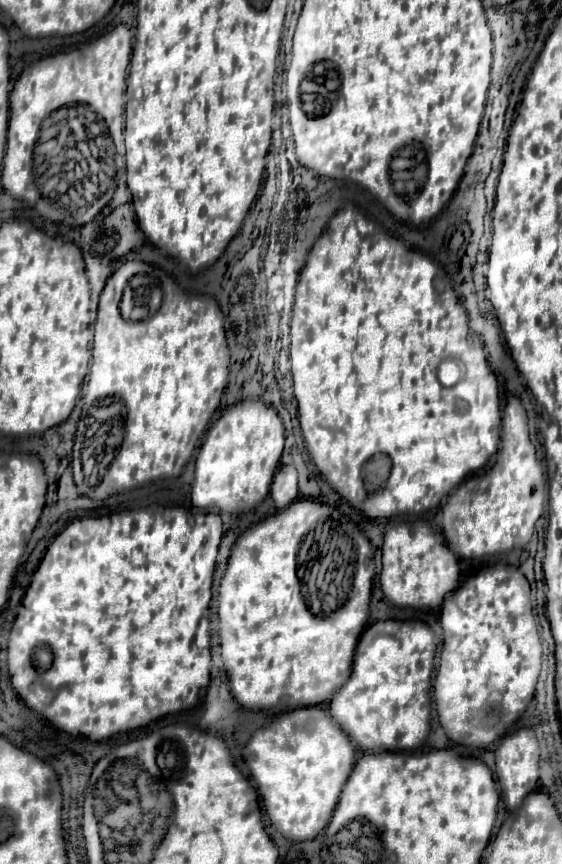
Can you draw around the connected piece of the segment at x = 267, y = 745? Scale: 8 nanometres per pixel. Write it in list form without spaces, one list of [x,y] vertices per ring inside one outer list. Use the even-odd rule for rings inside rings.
[[[322,706],[298,708],[260,728],[244,748],[261,802],[276,830],[294,840],[314,840],[330,822],[354,766],[354,746]]]

